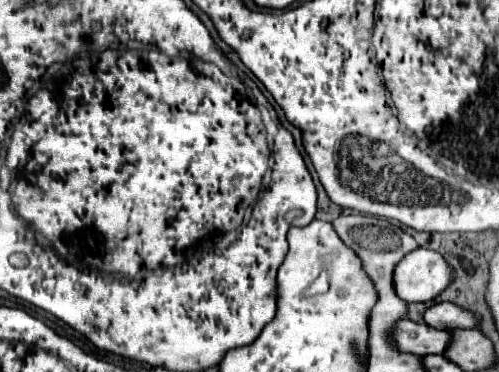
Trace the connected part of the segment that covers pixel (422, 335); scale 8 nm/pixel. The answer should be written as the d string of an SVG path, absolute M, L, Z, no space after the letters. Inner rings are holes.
M398 320L398 332L394 332L394 336L398 336L398 348L402 348L402 352L414 352L418 356L442 354L450 342L448 332L412 320Z

